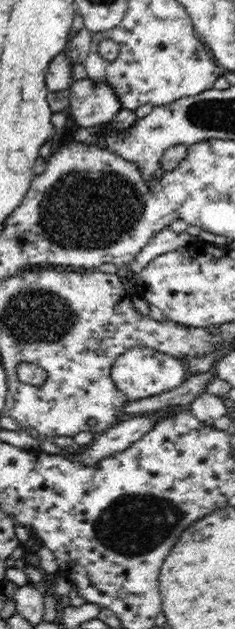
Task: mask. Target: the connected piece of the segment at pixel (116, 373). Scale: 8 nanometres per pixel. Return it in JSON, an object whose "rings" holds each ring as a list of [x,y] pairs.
{"rings":[[[145,347],[126,350],[115,359],[111,369],[114,384],[131,402],[151,398],[177,388],[189,375],[183,361]]]}

